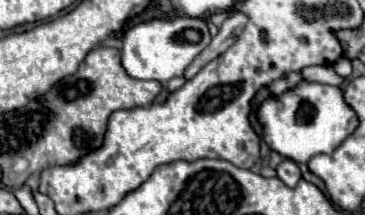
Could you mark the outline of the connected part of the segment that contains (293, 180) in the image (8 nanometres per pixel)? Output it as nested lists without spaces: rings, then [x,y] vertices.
[[[284,159],[284,161],[276,167],[276,175],[278,175],[278,179],[282,179],[288,187],[296,187],[298,181],[302,179],[298,165],[296,165],[294,161],[290,161],[290,159]]]

